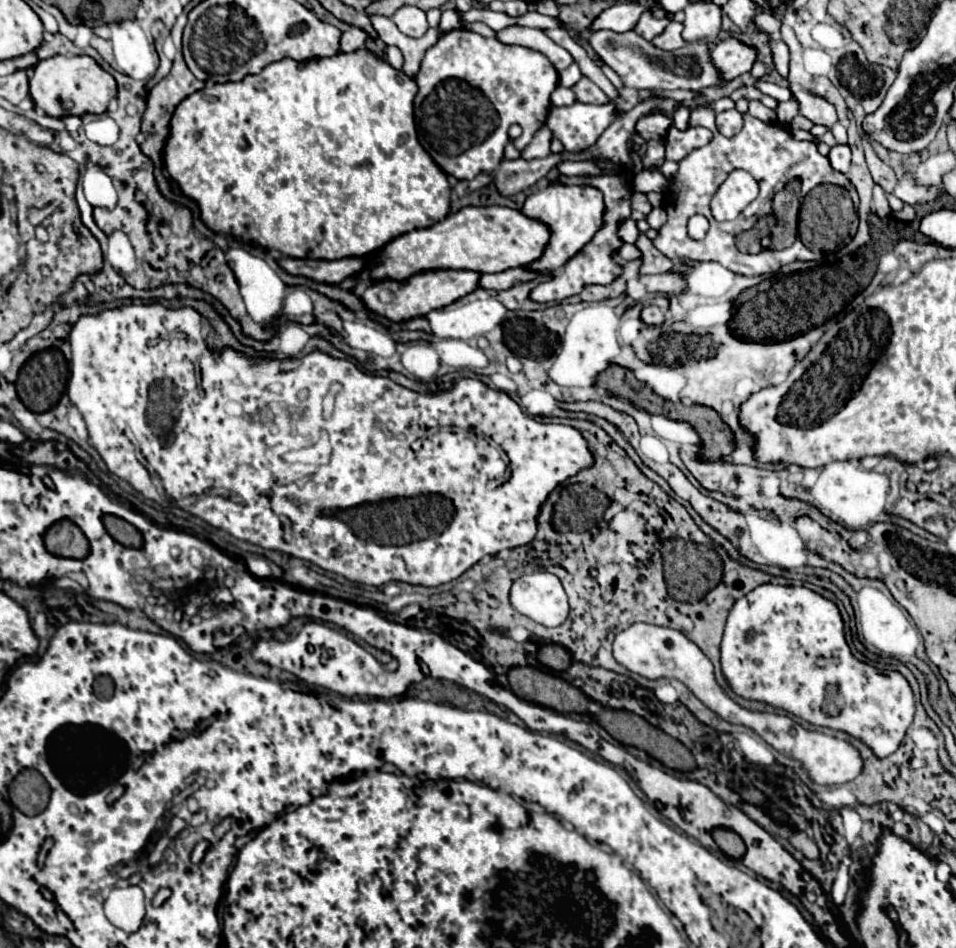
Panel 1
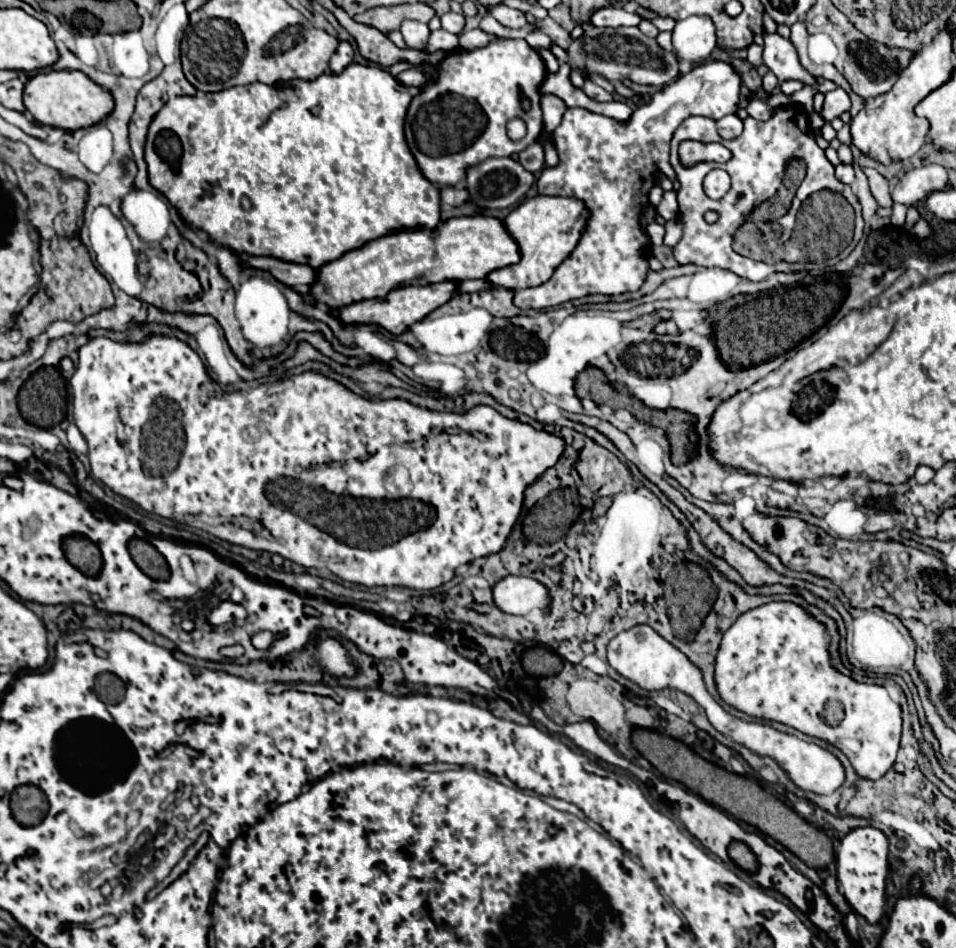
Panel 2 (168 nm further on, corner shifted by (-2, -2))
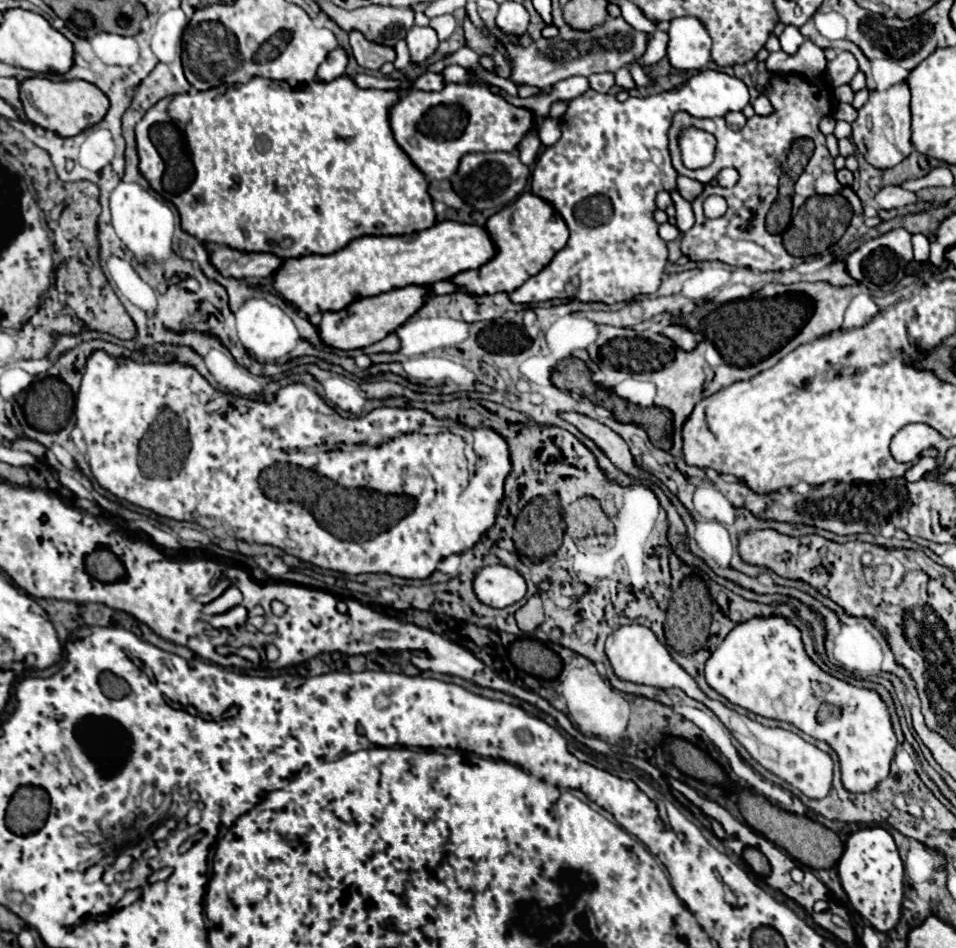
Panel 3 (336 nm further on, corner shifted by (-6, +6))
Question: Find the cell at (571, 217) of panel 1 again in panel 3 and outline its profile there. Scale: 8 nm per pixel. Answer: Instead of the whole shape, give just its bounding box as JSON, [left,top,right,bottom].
[452,193,570,295]

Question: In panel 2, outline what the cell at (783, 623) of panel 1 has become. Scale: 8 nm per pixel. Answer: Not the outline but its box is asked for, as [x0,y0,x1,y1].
[714,601,902,779]

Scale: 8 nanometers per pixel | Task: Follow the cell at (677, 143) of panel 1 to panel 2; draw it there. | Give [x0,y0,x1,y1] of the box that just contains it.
[514,61,740,309]

